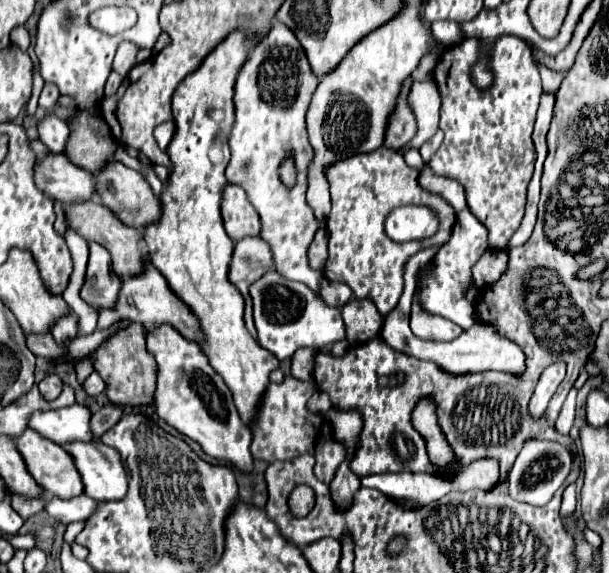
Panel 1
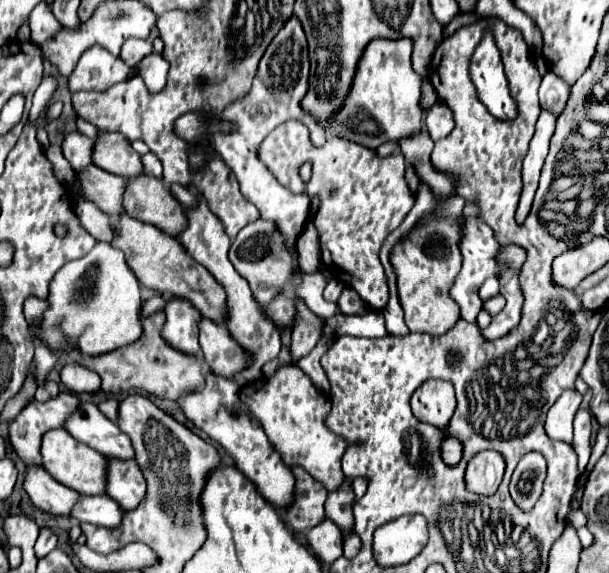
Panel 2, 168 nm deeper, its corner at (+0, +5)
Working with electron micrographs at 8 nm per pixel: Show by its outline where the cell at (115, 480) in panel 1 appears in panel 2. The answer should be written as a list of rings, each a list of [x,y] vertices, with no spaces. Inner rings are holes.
[[[107,457],[107,477],[105,477],[105,493],[115,499],[121,509],[135,509],[145,493],[145,481],[139,471],[139,465],[133,459],[117,459]]]

